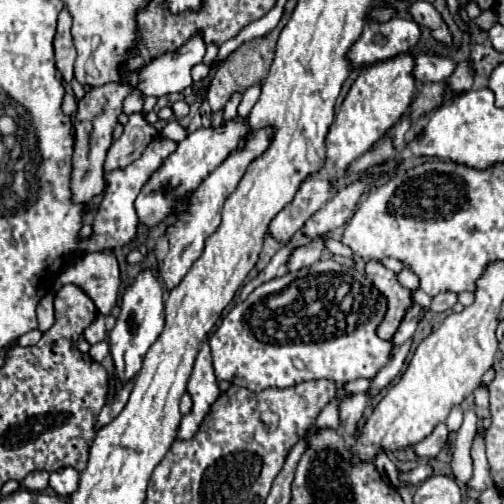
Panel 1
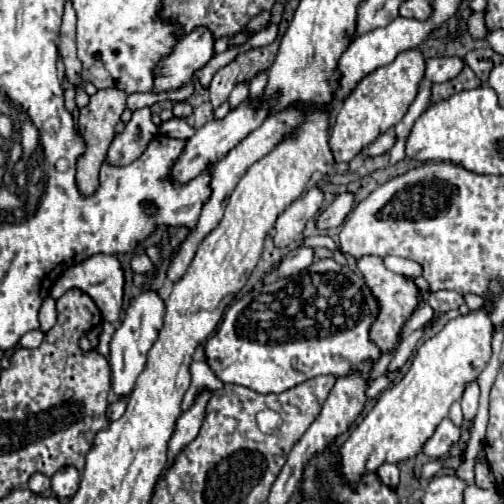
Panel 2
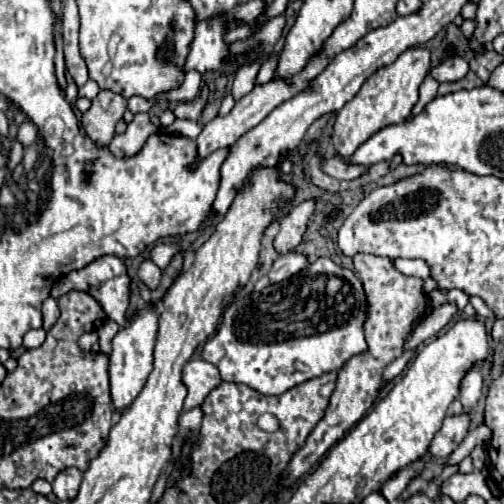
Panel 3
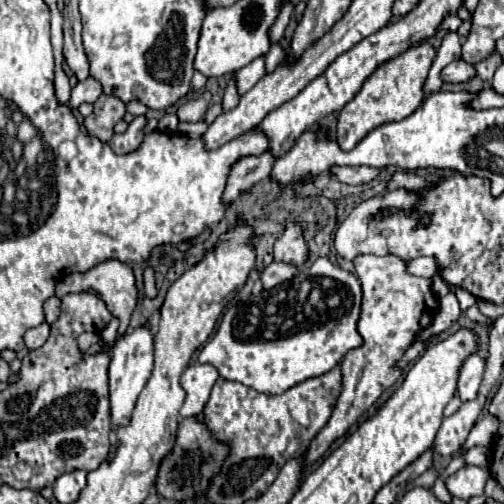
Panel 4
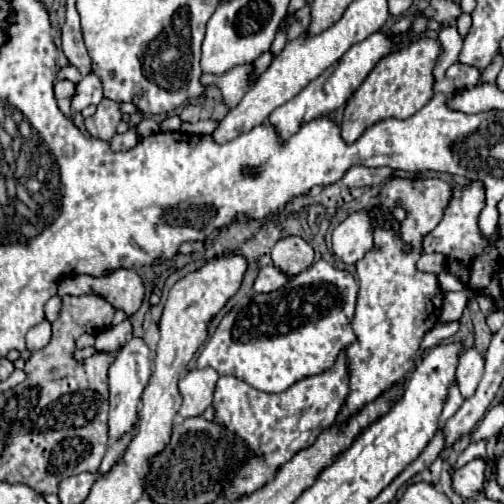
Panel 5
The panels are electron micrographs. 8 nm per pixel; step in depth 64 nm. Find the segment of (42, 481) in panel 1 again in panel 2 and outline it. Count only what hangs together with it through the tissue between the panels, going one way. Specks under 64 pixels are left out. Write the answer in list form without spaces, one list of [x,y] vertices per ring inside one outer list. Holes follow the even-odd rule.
[[[34,474],[28,482],[28,488],[36,494],[46,494],[46,492],[50,492],[50,478],[44,474]]]

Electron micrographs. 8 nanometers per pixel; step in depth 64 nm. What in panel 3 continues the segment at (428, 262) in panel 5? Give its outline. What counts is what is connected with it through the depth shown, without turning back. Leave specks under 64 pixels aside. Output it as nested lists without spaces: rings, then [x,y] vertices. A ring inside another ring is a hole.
[[[394,260],[394,266],[404,272],[406,276],[418,276],[422,280],[430,278],[430,272],[428,272],[428,264],[424,264],[424,260]]]

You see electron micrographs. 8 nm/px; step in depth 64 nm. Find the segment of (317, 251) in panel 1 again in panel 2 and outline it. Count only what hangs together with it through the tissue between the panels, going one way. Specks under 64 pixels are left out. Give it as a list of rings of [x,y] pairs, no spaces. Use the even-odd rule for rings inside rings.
[[[302,246],[302,248],[298,248],[298,250],[292,250],[292,252],[288,252],[288,254],[282,256],[280,264],[274,268],[274,274],[276,274],[278,278],[294,276],[294,274],[306,270],[306,268],[312,264],[312,258],[314,258],[312,248]]]

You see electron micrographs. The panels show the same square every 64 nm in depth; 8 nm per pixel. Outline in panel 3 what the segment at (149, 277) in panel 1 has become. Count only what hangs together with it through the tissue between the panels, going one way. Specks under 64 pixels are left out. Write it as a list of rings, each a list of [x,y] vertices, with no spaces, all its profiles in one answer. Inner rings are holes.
[[[148,306],[140,318],[134,318],[130,326],[122,328],[116,338],[112,340],[112,354],[110,354],[110,394],[114,402],[114,410],[122,412],[136,400],[136,396],[144,388],[144,380],[148,378],[148,372],[152,372],[152,360],[154,360],[154,340],[158,332],[158,314],[154,306]]]

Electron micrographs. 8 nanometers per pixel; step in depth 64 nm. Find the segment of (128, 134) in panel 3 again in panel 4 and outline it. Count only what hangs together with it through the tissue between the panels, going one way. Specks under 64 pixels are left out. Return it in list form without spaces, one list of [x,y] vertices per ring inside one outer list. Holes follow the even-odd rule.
[[[138,116],[132,120],[132,124],[128,126],[128,130],[124,134],[114,134],[114,138],[110,140],[110,148],[116,152],[116,154],[128,154],[132,150],[136,150],[144,138],[144,128],[146,124],[146,118],[144,116]]]

